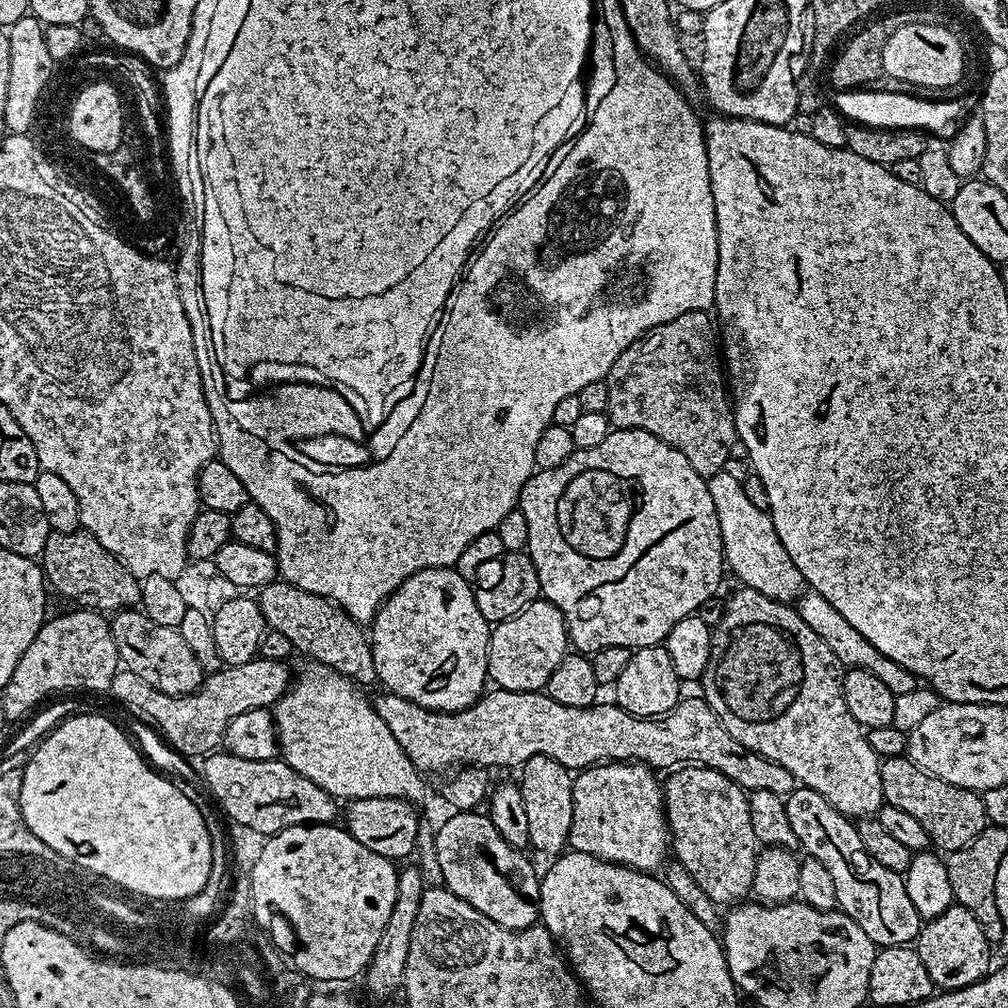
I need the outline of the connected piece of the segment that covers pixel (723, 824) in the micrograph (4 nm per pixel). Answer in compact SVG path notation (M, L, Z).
M683 765L673 769L663 781L664 811L668 822L670 846L675 861L694 878L717 906L735 905L750 893L754 878L754 866L760 845L751 829L747 791L726 778L720 771L700 765Z

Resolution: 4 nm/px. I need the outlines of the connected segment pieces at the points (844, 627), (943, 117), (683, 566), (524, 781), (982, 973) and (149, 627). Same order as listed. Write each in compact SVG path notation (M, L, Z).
M805 591L798 601L798 611L802 622L806 622L806 626L810 626L810 630L814 630L814 634L818 634L818 638L822 638L822 642L826 642L830 650L834 650L834 658L845 669L861 668L874 674L874 678L880 679L886 690L890 690L897 697L910 694L910 690L918 687L918 677L906 670L906 666L898 666L894 658L886 658L886 654L874 650L874 646L870 646L870 642L866 642L866 638L862 638L862 634L858 634L858 630L854 630L854 626L850 626L850 622L846 622L846 618L842 618L842 614L838 614L838 610L834 610L834 606L830 606L830 602L822 598L822 594Z
M863 88L835 91L833 93L833 107L845 119L853 123L870 125L872 128L917 128L920 131L933 134L932 132L942 132L948 129L953 123L954 126L965 115L964 108L968 104L964 98L956 98L948 101L932 101L924 98L916 98L902 92L878 89Z
M615 429L608 433L599 446L576 449L570 454L570 458L566 458L566 462L562 462L562 466L554 466L554 470L533 472L520 491L518 511L526 514L526 551L534 562L534 570L538 570L540 596L550 601L562 614L568 631L568 643L581 654L593 654L606 650L607 647L635 650L663 645L664 639L670 634L670 630L674 630L676 623L682 618L696 614L702 602L720 592L720 579L726 576L722 530L718 526L718 514L714 510L714 498L710 498L707 479L700 476L698 470L694 470L694 466L686 462L686 457L674 450L674 446L654 438L654 434L646 434L646 430Z
M535 756L519 769L518 783L522 802L526 802L526 819L530 825L530 845L540 852L560 854L568 848L568 835L572 821L573 773L562 767L554 758Z
M955 902L946 910L942 910L938 918L927 921L921 927L920 935L914 941L914 947L922 958L922 966L926 966L926 974L930 974L933 985L940 990L970 986L984 979L993 967L994 948L989 944L986 934L982 934L978 918L974 918L974 914L966 910L966 906Z
M121 609L110 620L111 634L118 646L121 665L154 689L171 696L196 692L204 673L179 629L160 626L139 609Z

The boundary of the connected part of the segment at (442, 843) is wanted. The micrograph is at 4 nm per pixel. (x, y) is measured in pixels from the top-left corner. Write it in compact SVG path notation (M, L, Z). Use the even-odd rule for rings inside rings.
M479 811L451 813L452 817L436 832L436 864L440 867L443 887L458 898L462 898L474 910L486 914L498 926L503 928L530 928L540 920L540 876L536 868L524 857L525 853L512 848L494 830L491 819L487 815L479 816Z

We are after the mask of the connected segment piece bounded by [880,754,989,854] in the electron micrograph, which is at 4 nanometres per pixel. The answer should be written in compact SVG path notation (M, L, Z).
M907 755L881 759L880 777L885 804L898 806L898 810L911 814L921 824L922 830L926 830L929 841L933 845L937 844L935 847L941 853L947 854L966 847L989 825L981 793L954 786L950 782L942 782L942 778L934 778L918 770L918 766L914 766Z

